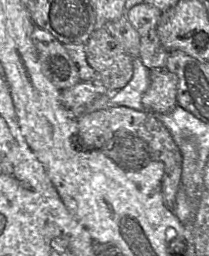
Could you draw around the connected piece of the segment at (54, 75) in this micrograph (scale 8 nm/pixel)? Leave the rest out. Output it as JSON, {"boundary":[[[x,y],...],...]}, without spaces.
{"boundary":[[[35,25],[31,39],[44,74],[57,89],[68,89],[80,81],[78,66],[71,59],[64,44]]]}

